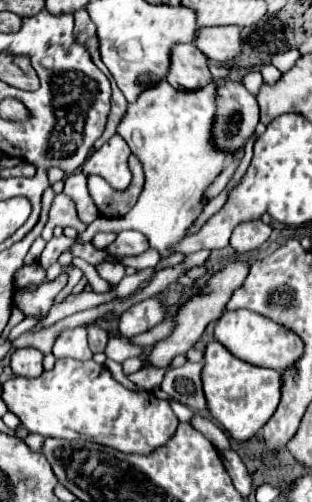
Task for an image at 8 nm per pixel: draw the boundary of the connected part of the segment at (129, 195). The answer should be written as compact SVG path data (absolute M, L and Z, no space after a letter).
M130 155L128 165L132 171L132 183L126 191L112 189L105 179L99 175L88 177L90 197L92 197L92 201L98 207L98 213L102 217L124 217L134 207L138 195L142 193L142 187L144 187L142 163L134 155Z

